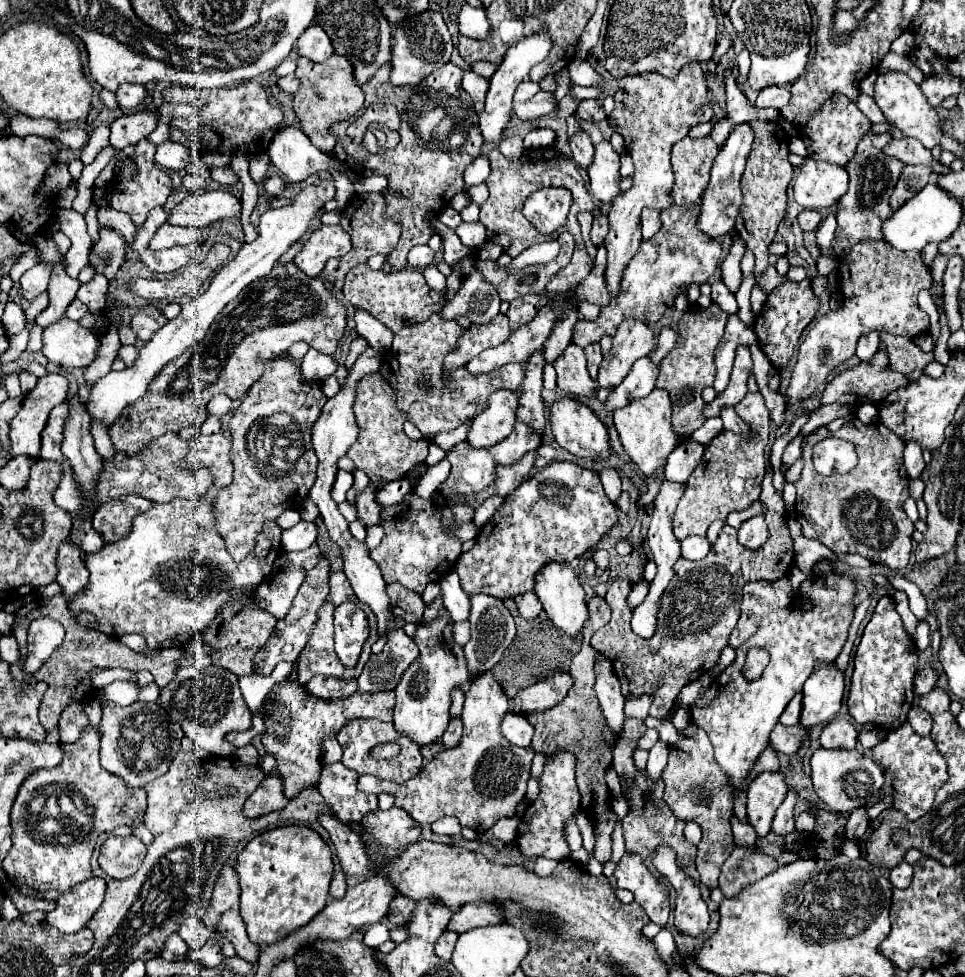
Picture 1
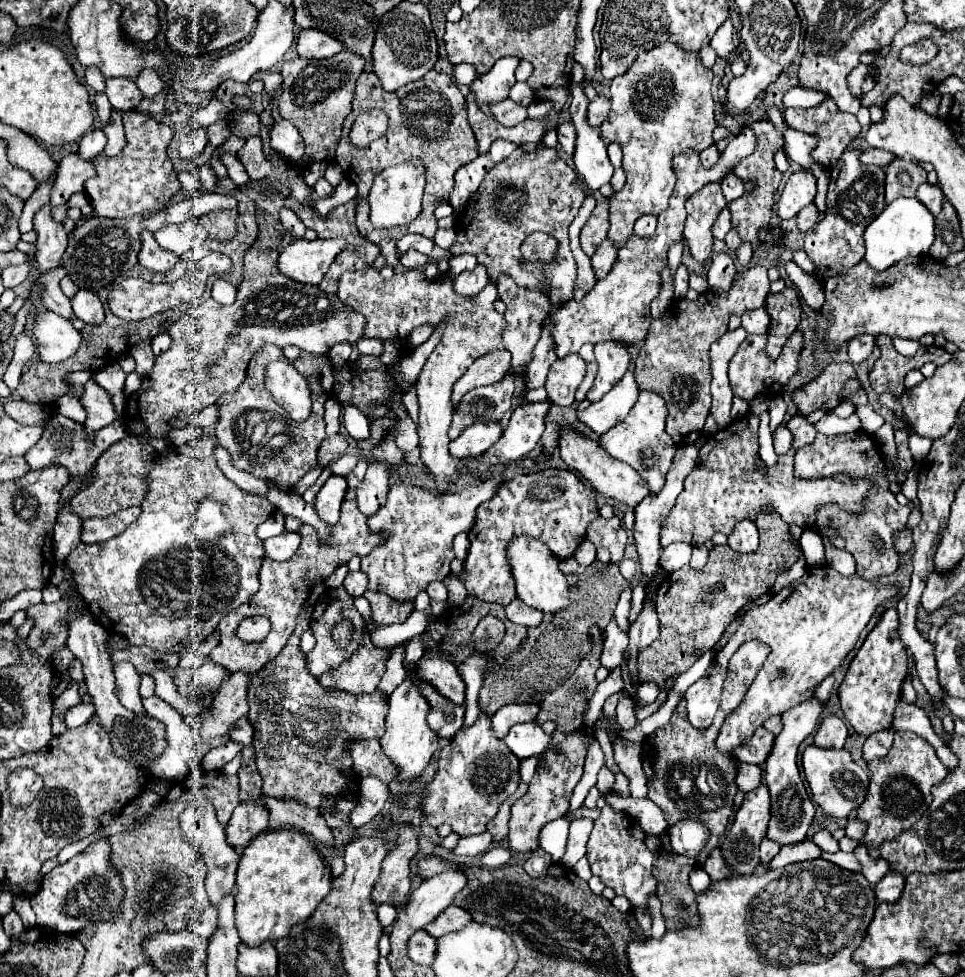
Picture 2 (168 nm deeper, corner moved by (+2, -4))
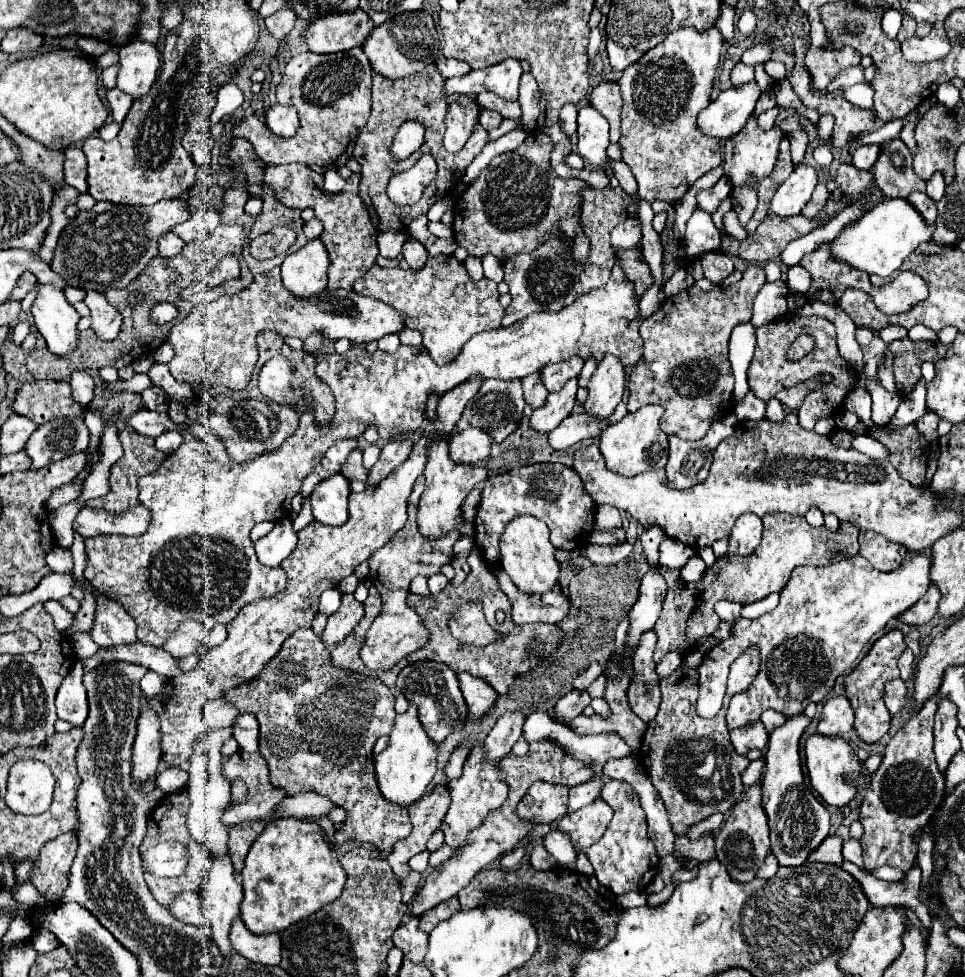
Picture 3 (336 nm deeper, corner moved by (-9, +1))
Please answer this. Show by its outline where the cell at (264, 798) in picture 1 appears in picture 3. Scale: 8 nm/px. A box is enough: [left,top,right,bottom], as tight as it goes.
[228,821,266,873]

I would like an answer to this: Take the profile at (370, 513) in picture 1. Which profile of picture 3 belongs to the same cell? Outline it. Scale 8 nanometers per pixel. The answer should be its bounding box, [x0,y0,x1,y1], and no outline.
[368,439,412,483]

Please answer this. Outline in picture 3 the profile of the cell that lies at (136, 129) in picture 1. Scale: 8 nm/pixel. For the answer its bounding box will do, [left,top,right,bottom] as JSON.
[106,87,134,123]

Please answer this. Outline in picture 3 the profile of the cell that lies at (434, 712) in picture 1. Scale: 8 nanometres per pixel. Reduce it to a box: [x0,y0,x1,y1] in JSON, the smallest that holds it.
[374,707,438,807]

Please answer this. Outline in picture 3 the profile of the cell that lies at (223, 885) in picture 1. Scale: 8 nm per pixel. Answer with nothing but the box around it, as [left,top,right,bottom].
[188,727,232,857]

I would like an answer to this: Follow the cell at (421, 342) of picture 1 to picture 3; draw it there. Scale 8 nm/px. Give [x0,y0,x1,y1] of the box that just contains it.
[456,379,524,443]

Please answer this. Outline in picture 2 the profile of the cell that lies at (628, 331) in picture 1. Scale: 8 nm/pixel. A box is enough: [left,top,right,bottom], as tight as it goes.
[587,342,633,402]

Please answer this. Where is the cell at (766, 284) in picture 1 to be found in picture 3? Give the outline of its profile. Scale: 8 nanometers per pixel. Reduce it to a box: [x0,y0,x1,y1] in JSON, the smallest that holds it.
[626,265,766,439]

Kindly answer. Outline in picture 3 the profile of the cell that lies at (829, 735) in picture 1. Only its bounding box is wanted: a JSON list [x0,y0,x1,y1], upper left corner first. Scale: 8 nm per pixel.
[818,695,854,737]

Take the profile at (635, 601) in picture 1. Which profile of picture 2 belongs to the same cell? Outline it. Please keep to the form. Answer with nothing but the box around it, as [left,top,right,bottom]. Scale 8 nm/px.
[600,618,629,670]

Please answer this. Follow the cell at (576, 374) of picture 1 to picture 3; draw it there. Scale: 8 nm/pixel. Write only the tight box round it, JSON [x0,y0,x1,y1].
[540,357,584,393]

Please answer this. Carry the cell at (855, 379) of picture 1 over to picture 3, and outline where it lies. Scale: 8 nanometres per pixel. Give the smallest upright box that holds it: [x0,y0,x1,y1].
[776,379,820,411]

